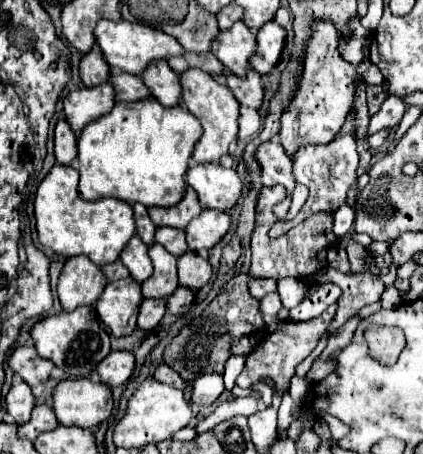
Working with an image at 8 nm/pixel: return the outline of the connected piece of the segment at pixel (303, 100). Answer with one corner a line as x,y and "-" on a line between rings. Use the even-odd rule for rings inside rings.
313,20
311,24
311,38
309,38
309,50
303,62
303,76
301,76
301,84
299,90
295,94
295,98
291,100
291,104
287,106
287,110
281,116
281,128
279,128
279,136
281,136
281,146
285,148
285,152
291,156
297,152
297,148
307,146
307,144
325,144
331,142
337,132
341,130
343,122
345,122
345,114
349,114
351,106
353,106
353,98
355,98
355,80
375,80
381,82
383,76
377,70
375,64
371,64
369,60
361,62
361,64
349,64
345,62
339,54
337,54
337,28
331,20

